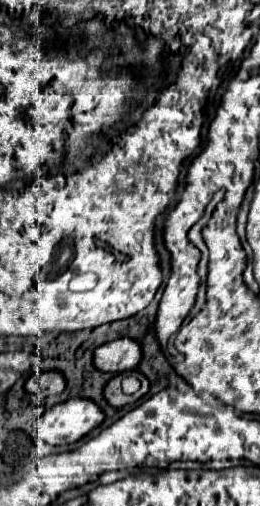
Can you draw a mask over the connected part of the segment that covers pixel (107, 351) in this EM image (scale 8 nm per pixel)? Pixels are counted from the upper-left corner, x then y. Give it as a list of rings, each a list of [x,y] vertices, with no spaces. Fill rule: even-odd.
[[[118,338],[108,344],[102,344],[94,352],[94,364],[102,372],[126,372],[136,370],[142,360],[142,348],[132,338]]]

